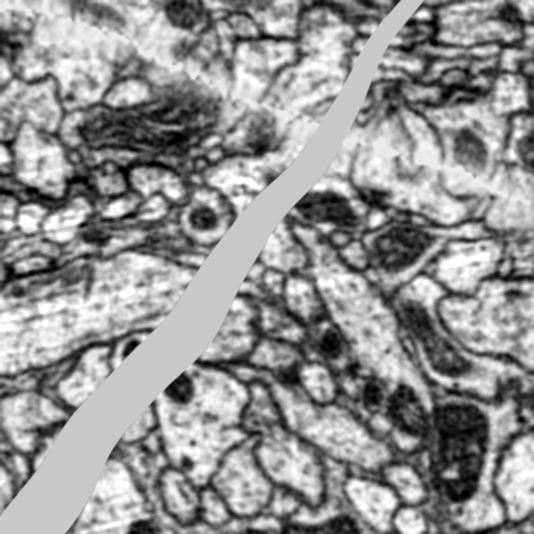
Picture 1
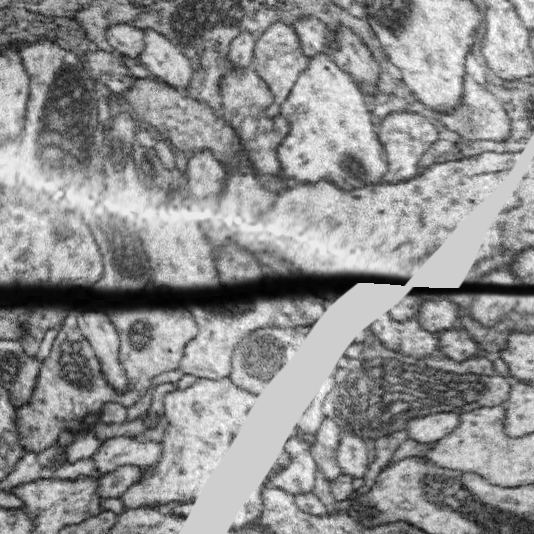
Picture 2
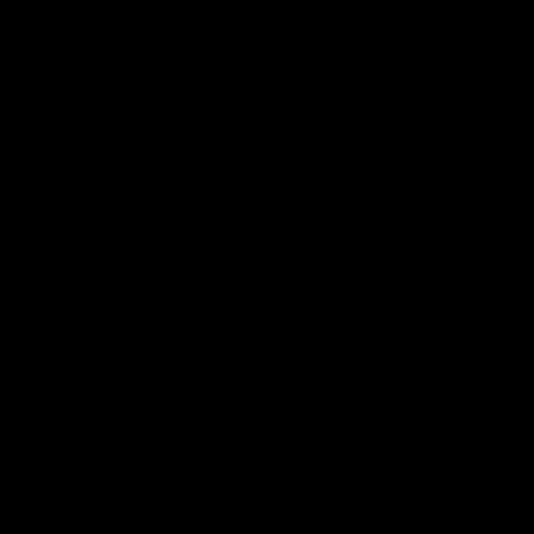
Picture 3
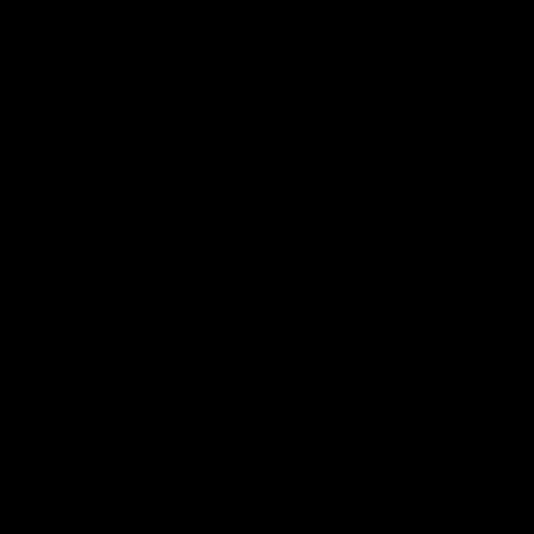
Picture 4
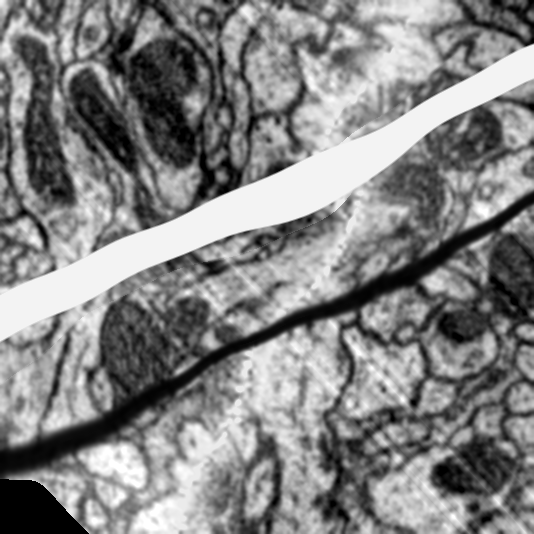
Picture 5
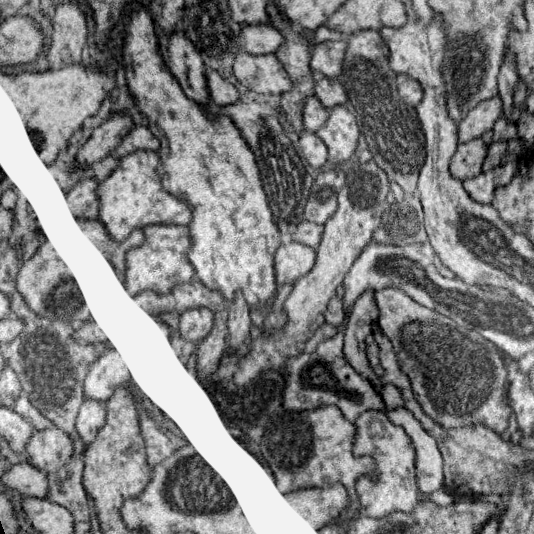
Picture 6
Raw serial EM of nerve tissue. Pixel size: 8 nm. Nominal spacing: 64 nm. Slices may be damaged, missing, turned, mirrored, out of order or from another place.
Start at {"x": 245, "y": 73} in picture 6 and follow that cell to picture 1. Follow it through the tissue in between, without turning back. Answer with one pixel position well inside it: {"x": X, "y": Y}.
{"x": 61, "y": 225}

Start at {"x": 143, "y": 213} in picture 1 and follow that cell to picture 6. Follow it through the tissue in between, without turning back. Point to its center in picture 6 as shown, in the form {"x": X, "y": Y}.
{"x": 314, "y": 152}

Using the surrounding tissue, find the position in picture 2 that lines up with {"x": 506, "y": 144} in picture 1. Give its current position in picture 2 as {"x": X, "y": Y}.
{"x": 39, "y": 372}

